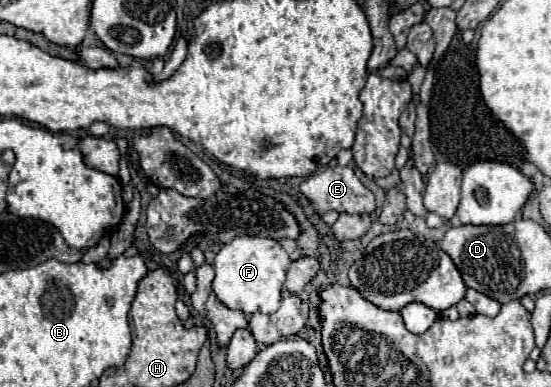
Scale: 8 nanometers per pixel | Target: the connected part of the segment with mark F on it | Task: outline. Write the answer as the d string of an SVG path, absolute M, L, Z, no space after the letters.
M236 236L232 242L224 244L214 258L214 294L222 304L244 314L254 312L276 312L280 306L280 290L290 266L288 252L272 238L262 236Z

